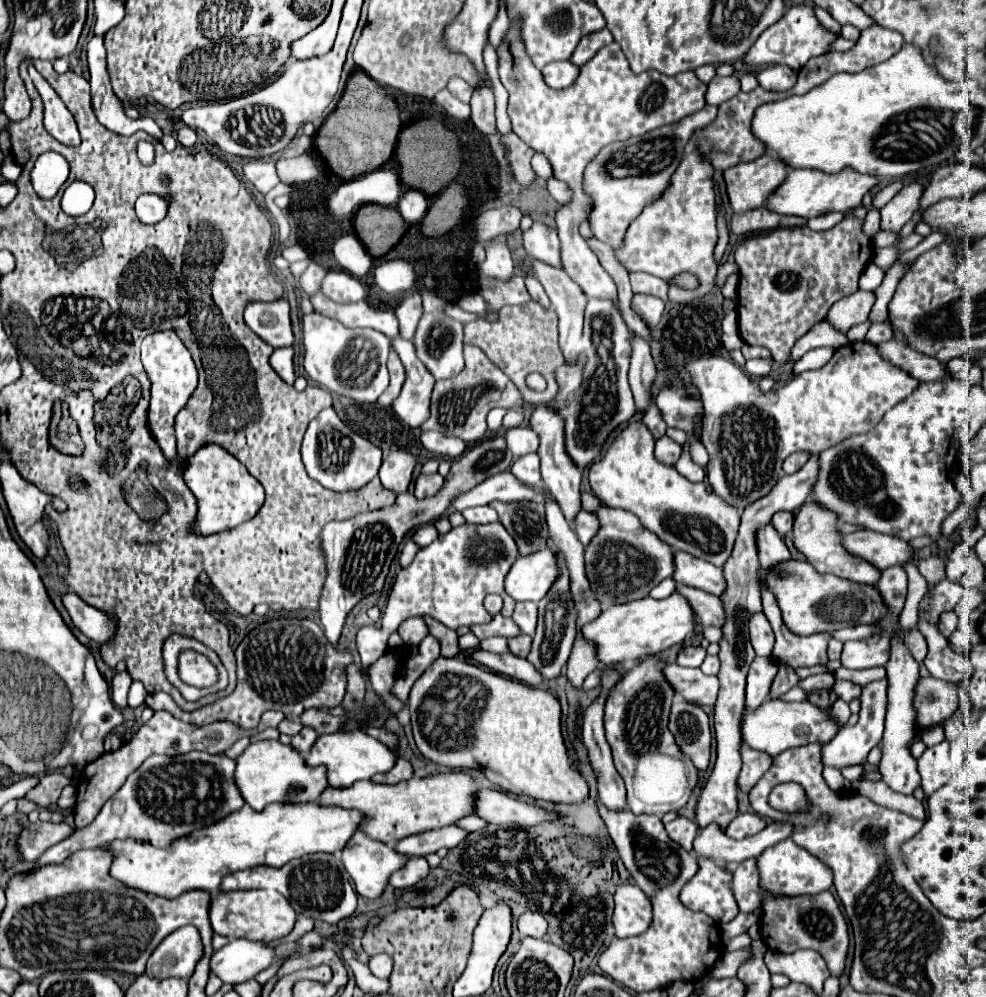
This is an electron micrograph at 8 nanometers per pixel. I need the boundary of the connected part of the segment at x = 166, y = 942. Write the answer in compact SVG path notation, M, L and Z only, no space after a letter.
M184 926L168 934L158 944L158 948L148 958L146 974L158 980L172 976L188 980L200 958L202 958L200 934L194 926Z

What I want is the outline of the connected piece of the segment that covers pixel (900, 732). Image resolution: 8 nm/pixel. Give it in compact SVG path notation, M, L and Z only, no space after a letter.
M900 638L892 640L892 652L890 662L886 664L886 680L888 680L888 708L886 708L886 728L882 736L882 760L878 764L878 770L884 776L884 782L900 792L900 794L912 794L920 786L920 774L916 770L916 758L910 752L910 742L918 734L916 726L916 708L914 708L914 692L916 684L920 680L920 668L918 662L910 656L908 648Z

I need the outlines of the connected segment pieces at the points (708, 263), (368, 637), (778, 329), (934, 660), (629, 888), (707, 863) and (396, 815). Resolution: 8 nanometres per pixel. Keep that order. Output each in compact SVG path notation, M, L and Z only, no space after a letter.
M694 148L690 150L678 170L672 176L670 188L664 196L650 206L630 224L624 248L616 250L618 260L626 266L628 272L648 272L652 276L660 276L662 280L672 280L682 272L694 274L700 284L694 290L684 290L680 286L670 286L668 298L674 302L690 302L694 298L704 296L712 290L718 264L714 260L714 248L718 242L716 232L716 194L712 184L714 166L704 158L704 154Z
M500 522L464 524L436 538L432 544L420 548L414 562L398 572L388 598L388 606L380 620L380 628L360 630L356 636L362 666L370 666L386 652L390 634L396 632L400 622L406 618L430 616L452 630L458 630L460 626L486 624L492 620L492 616L486 612L482 602L492 592L504 598L502 616L512 616L516 602L506 594L504 578L518 556L520 554L516 542Z
M848 214L840 224L828 232L812 232L808 226L776 228L770 234L758 234L746 238L736 248L736 262L740 266L740 302L738 302L738 328L746 344L766 346L774 360L784 366L790 360L790 350L798 338L802 338L816 322L828 316L828 310L840 298L858 290L858 278L864 266L872 260L872 240L862 232L862 220Z
M918 620L918 630L928 640L928 656L924 658L924 666L928 668L928 672L940 680L960 682L966 674L966 658L948 646L948 640L938 632L938 628L932 628L930 624Z
M620 884L614 894L614 928L618 938L628 938L648 930L652 922L652 902L636 884Z
M708 858L698 860L698 872L688 880L680 892L680 902L694 910L704 912L718 924L730 922L738 914L738 906L730 888L732 870Z
M456 770L426 778L414 776L394 786L362 780L352 784L350 788L326 788L326 792L320 796L320 804L360 810L366 816L362 830L370 838L376 838L388 846L396 846L406 836L444 828L456 824L464 816L472 816L476 812L476 792L478 786L474 782L474 776L466 770Z

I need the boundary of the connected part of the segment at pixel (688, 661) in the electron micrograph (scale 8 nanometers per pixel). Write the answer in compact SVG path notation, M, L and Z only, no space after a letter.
M684 646L678 652L676 662L682 666L700 666L706 658L706 650L702 646Z

